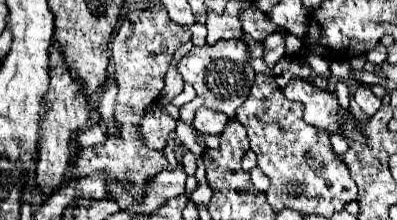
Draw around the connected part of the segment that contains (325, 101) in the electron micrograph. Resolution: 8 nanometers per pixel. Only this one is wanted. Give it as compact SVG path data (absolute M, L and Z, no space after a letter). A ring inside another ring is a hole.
M301 78L291 80L285 88L281 88L281 92L289 100L303 102L303 106L305 106L303 118L305 118L307 124L311 124L315 128L323 128L323 130L341 134L341 124L345 122L345 136L349 136L353 140L363 140L363 136L357 130L357 126L353 126L347 120L351 116L349 112L345 112L343 116L337 116L339 104L337 104L335 96L331 96L329 92L319 90L319 88L311 86L309 82L301 80Z

